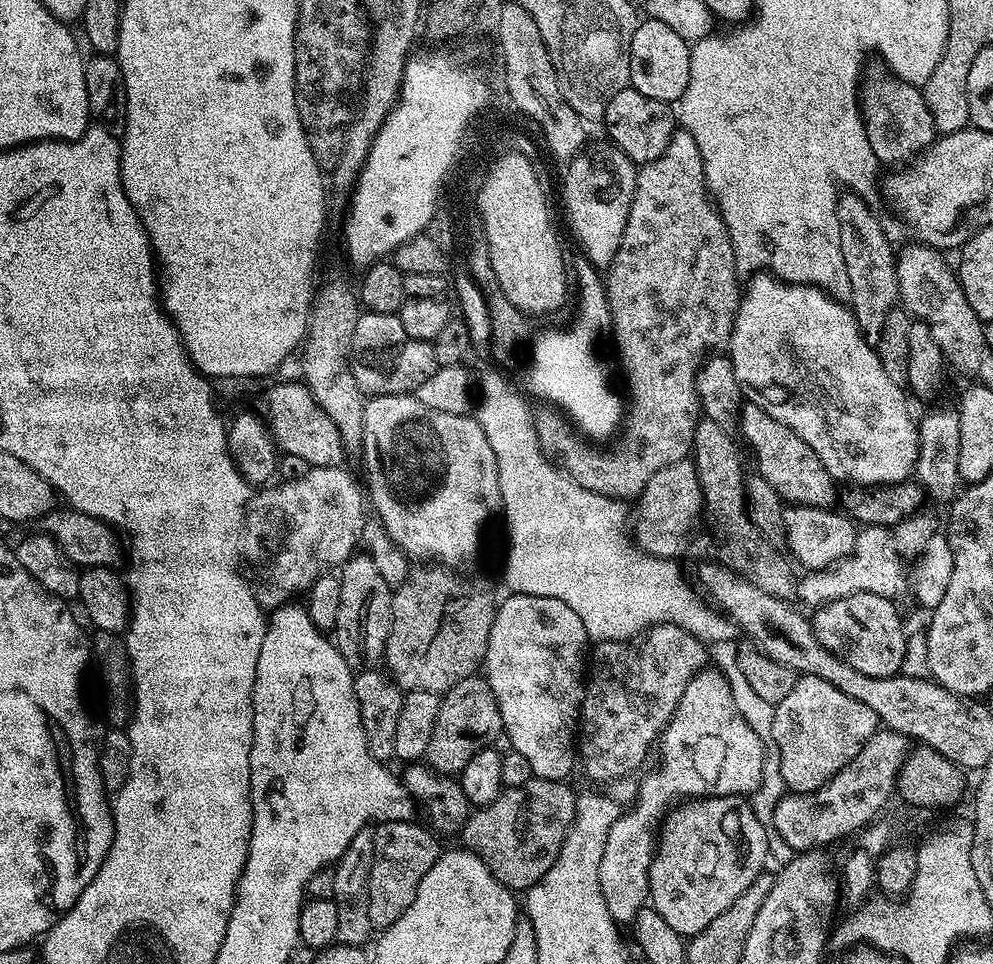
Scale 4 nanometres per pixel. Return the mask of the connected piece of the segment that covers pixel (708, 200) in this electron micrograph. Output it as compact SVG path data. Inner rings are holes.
M677 130L673 132L666 150L654 162L643 165L636 173L636 189L634 198L630 206L630 214L626 222L626 230L622 234L622 242L618 254L613 258L612 263L606 269L606 285L609 308L612 311L611 331L616 334L616 344L620 347L620 364L624 367L624 376L628 379L628 396L632 399L632 405L628 404L626 415L622 421L622 431L619 433L617 442L613 448L604 449L604 446L597 446L589 442L573 425L568 416L561 414L555 407L544 406L541 412L537 411L534 416L536 426L536 440L543 450L567 475L571 476L574 482L578 482L586 490L597 492L613 500L621 502L631 501L642 494L642 490L658 470L662 470L671 464L679 464L685 459L684 456L693 451L693 444L696 438L696 427L700 425L702 419L702 403L700 395L696 389L696 376L700 372L700 365L704 363L709 354L723 349L727 345L728 339L732 336L732 327L736 311L740 305L742 295L742 282L736 267L736 251L732 245L731 238L728 237L728 227L724 225L724 219L720 216L719 210L709 193L708 185L704 179L704 163L702 162L702 150L698 150L698 142L689 132Z

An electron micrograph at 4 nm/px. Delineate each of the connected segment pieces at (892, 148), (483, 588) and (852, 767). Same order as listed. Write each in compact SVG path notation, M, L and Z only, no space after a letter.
M875 63L867 65L858 92L858 107L864 117L868 150L881 165L904 166L927 152L938 133L924 101L923 91L917 85L908 84L895 76L883 63Z
M416 566L411 569L406 578L406 582L401 588L395 589L392 594L392 625L388 641L384 647L383 663L386 667L387 675L395 680L397 686L405 693L426 690L443 694L452 689L458 682L462 682L467 676L477 675L478 669L483 665L486 646L490 642L490 626L494 626L494 618L498 607L498 596L492 593L492 588L484 580L467 580L464 576L459 576L459 571L453 570L447 566Z
M877 730L868 739L866 746L862 746L862 750L858 750L854 759L840 770L830 782L813 792L788 792L780 799L771 822L775 835L780 836L782 842L786 842L786 846L792 848L793 853L799 854L823 849L825 847L823 844L830 844L842 836L850 835L851 832L856 834L867 828L879 817L876 815L887 806L888 799L894 796L896 778L900 774L900 768L904 764L905 758L908 757L909 751L910 740L907 736L897 732Z

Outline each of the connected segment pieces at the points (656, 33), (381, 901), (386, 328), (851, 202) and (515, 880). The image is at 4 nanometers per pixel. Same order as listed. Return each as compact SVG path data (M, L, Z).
M644 18L634 30L634 38L630 42L630 84L638 90L638 94L646 94L646 98L654 98L658 102L672 106L686 94L686 86L690 82L690 54L688 41L679 37L665 22Z
M386 820L377 823L372 832L373 862L369 870L369 912L373 929L389 928L402 914L402 910L406 910L406 906L414 902L418 894L418 882L426 878L426 870L434 866L441 854L442 845L435 840L437 837L423 823L416 823L412 820Z
M365 311L358 318L358 326L354 326L350 360L360 391L368 398L415 393L438 367L431 343L410 338L410 334L402 330L399 315L370 311Z
M848 190L836 201L840 257L844 263L844 280L850 286L850 307L860 332L870 342L879 340L886 318L898 304L899 288L896 273L897 253L892 250L884 228L872 213L867 199Z
M533 778L530 782L517 788L505 788L498 798L494 798L494 802L476 808L464 821L463 847L474 853L488 867L490 874L494 874L494 878L498 878L498 882L502 882L506 887L512 889L513 893L520 894L534 887L542 878L542 874L546 874L546 870L550 870L550 866L554 866L554 862L562 850L562 842L566 842L566 834L574 822L577 793L571 792L567 788L568 786L562 780Z

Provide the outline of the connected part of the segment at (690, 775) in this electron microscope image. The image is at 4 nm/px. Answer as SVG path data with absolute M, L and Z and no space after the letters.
M699 672L690 682L690 686L686 686L675 714L659 737L659 748L660 768L654 769L645 778L644 785L636 796L636 808L630 809L629 812L628 809L621 811L614 826L610 826L610 834L606 837L606 850L602 850L602 866L598 870L602 898L606 898L606 910L610 910L610 914L620 926L631 925L648 900L648 871L656 854L657 829L669 809L677 802L701 796L747 797L759 788L764 773L765 739L749 726L744 712L736 709L736 696L732 693L727 678L720 672Z

